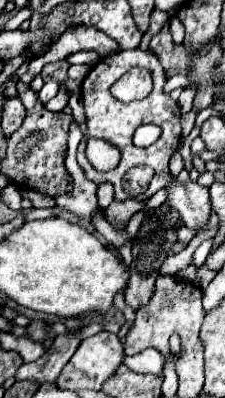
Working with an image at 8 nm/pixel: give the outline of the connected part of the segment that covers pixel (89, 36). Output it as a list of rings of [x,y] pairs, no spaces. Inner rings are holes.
[[[78,25],[78,27],[70,27],[54,45],[52,49],[46,53],[37,57],[29,64],[27,72],[25,72],[19,79],[22,82],[31,82],[34,77],[41,73],[44,65],[47,63],[60,61],[64,59],[64,55],[70,55],[74,51],[96,51],[98,55],[106,57],[106,55],[112,55],[118,51],[118,43],[108,37],[104,31],[96,29],[96,27],[84,27],[84,25]]]

